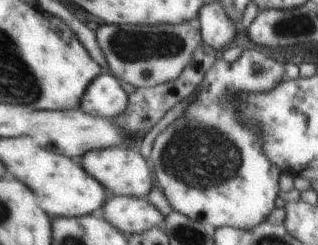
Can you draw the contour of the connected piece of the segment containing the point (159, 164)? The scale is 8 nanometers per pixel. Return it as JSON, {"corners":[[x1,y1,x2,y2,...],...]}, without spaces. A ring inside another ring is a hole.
{"corners":[[253,48,244,50,234,62,226,62,219,55,205,74,197,90,197,98,185,106,183,116,169,124,161,134,157,134,148,164,151,165,157,185,161,187,173,211,188,216,191,220,211,225,214,229,226,226,250,229,266,220,275,208,275,200,279,194,278,180,282,170,262,151,260,134,240,121,235,96,256,95,273,90,287,76,283,65],[253,64,261,66,260,72,253,71]]}

